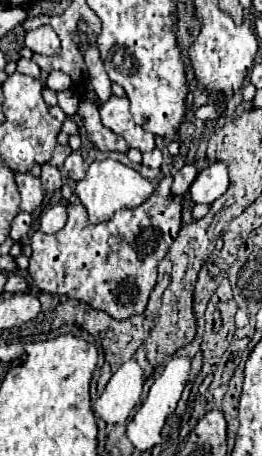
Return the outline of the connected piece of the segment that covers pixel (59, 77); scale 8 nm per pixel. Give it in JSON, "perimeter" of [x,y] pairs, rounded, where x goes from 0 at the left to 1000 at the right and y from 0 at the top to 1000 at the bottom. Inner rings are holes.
{"perimeter":[[[198,156],[183,162],[176,191],[206,195],[210,202],[260,197],[275,191],[275,173],[233,156]]]}

